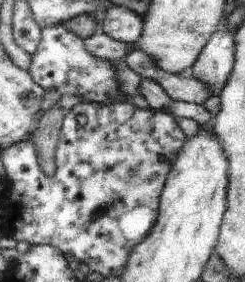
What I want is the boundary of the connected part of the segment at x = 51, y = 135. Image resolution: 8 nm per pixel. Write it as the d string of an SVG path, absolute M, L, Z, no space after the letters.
M58 102L52 108L45 107L43 115L39 118L36 133L31 134L31 140L33 140L35 148L37 148L39 162L41 162L41 166L43 166L43 170L47 175L52 175L56 169L54 152L66 111L60 107Z

